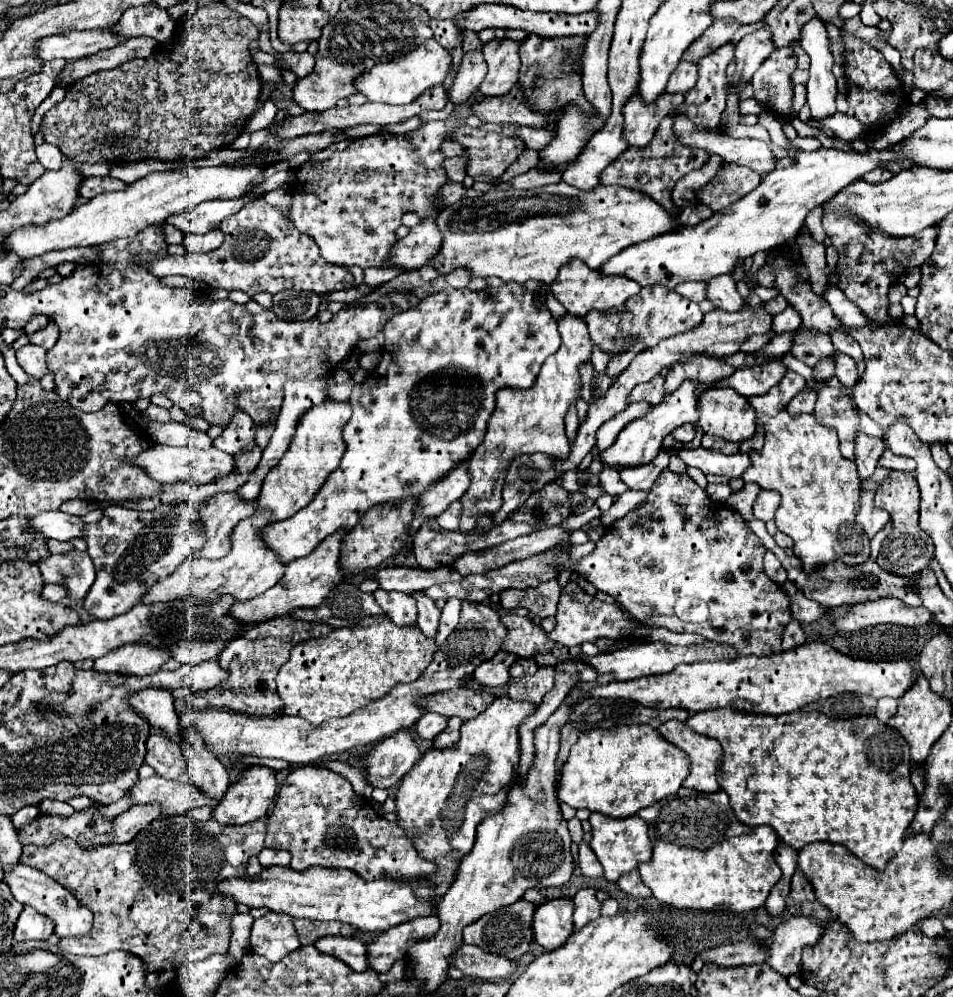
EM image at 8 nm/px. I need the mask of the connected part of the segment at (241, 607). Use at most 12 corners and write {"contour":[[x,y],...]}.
{"contour":[[340,545],[286,563],[274,587],[236,601],[228,617],[248,627],[318,607],[342,579]]}

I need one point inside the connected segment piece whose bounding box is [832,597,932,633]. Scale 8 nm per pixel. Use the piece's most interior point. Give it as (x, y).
(888, 610)

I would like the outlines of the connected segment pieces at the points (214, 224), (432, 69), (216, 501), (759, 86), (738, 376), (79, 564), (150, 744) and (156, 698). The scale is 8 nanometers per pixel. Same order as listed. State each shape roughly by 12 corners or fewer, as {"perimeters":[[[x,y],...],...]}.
{"perimeters":[[[252,198],[204,201],[166,223],[182,233],[204,235]],[[434,39],[354,79],[374,103],[408,105],[440,85],[450,53]],[[236,493],[200,505],[206,543],[194,557],[220,559],[234,527],[254,513]],[[776,49],[754,73],[754,99],[790,119],[792,49]],[[780,359],[738,369],[722,387],[764,395],[788,369]],[[82,551],[40,563],[46,583],[70,589],[66,603],[84,599],[96,579]],[[162,735],[146,741],[146,763],[166,779],[190,783],[182,747]],[[142,689],[128,697],[156,729],[178,733],[168,691]]]}

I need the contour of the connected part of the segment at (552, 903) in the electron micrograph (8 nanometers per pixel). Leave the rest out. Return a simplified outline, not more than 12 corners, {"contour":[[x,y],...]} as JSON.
{"contour":[[572,899],[534,913],[534,941],[552,951],[574,933]]}

